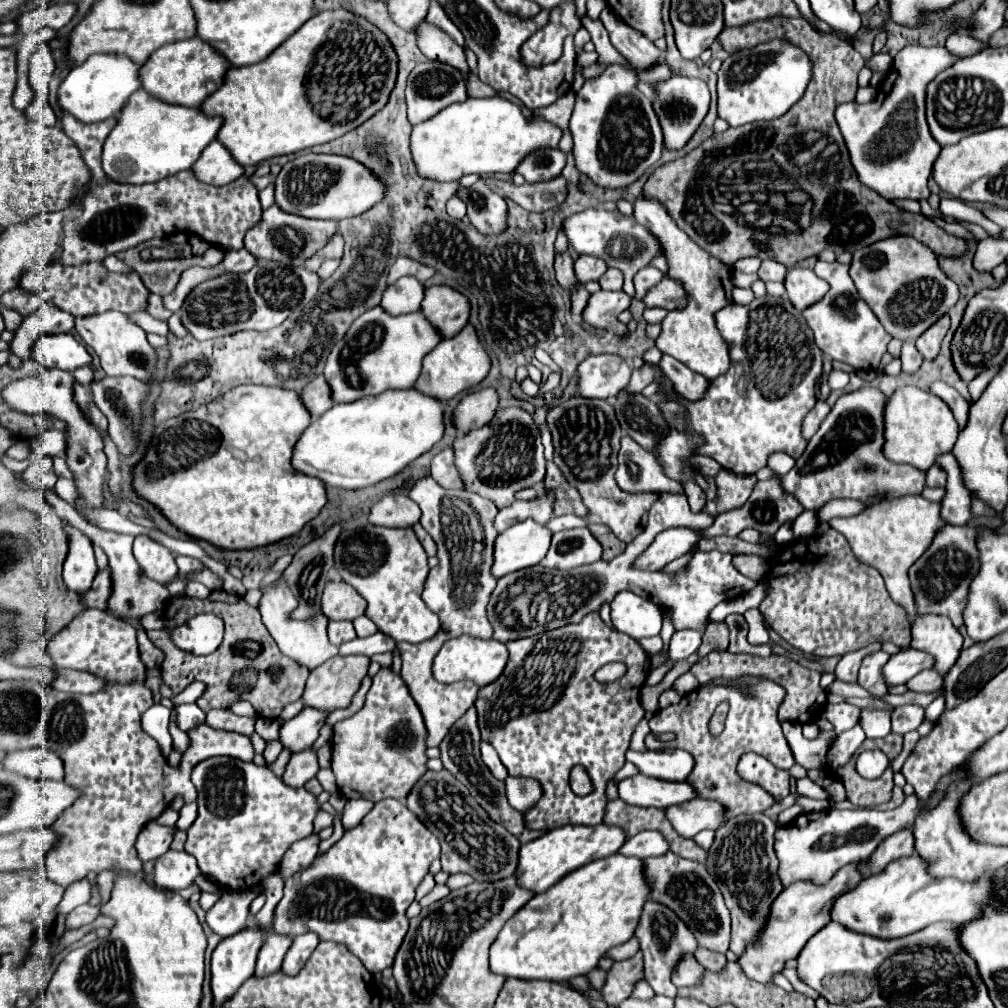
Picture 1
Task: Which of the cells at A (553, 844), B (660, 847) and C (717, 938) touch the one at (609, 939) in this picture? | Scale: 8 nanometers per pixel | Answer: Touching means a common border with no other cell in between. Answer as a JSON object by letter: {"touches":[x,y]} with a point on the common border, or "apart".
{"A":{"touches":[576,869]},"B":{"touches":[630,856]},"C":{"touches":[646,880]}}

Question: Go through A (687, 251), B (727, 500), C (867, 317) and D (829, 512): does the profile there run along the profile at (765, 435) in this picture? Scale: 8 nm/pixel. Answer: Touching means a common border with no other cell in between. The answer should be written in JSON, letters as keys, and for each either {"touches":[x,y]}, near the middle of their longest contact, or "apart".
{"A":{"touches":[724,340]},"B":{"touches":[737,473]},"C":{"touches":[812,334]},"D":"apart"}

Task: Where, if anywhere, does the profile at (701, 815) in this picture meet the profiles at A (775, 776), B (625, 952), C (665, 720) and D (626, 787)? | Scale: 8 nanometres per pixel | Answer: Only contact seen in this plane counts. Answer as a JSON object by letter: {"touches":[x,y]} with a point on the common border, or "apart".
{"A":"apart","B":"apart","C":{"touches":[715,801]},"D":{"touches":[681,802]}}

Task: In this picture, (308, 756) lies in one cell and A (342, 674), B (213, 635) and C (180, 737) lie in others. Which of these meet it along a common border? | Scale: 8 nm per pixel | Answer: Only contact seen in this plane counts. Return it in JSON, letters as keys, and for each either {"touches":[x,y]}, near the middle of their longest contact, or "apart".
{"A":"apart","B":"apart","C":"apart"}

